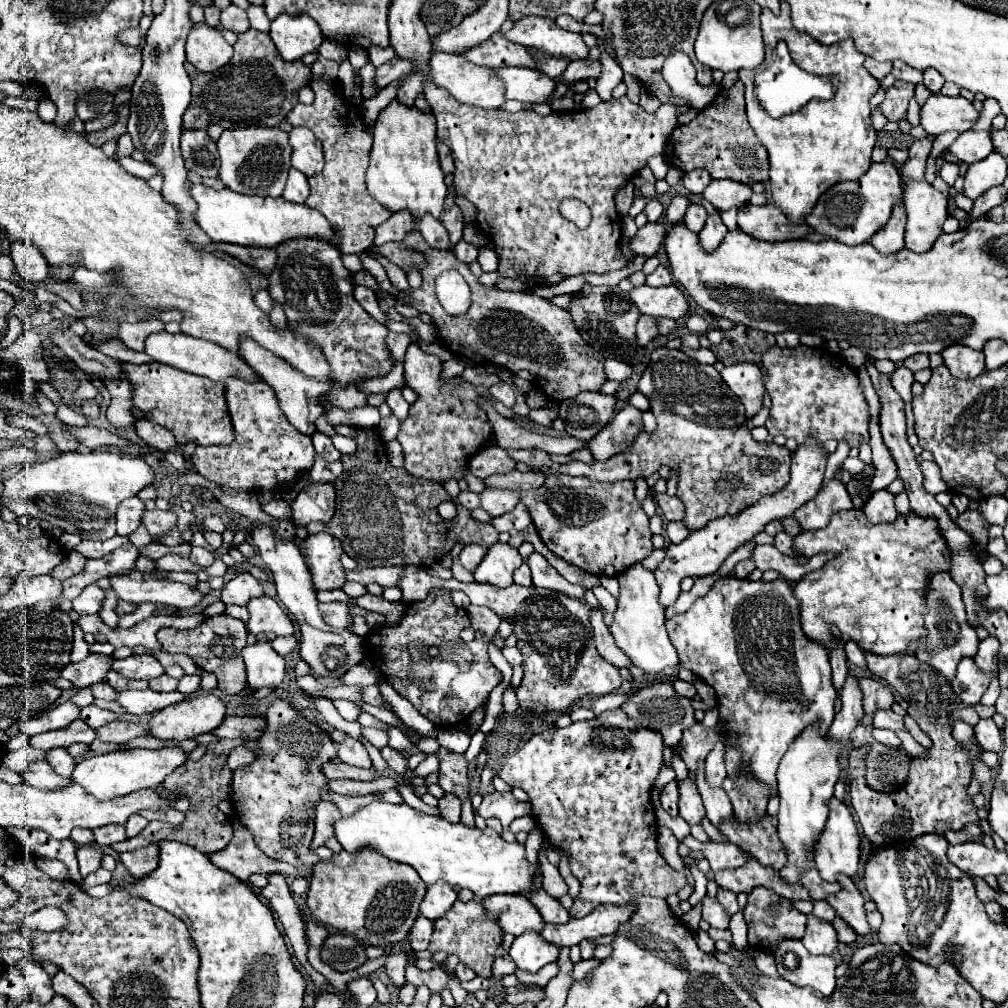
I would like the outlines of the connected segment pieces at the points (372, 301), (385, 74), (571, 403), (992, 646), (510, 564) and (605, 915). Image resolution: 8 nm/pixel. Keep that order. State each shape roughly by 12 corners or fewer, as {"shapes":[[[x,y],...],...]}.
{"shapes":[[[356,286],[354,296],[378,324],[386,324],[386,314],[376,294],[366,286]],[[402,58],[376,68],[374,88],[382,90],[402,74],[414,70]],[[580,392],[560,402],[570,436],[590,440],[612,420],[614,396]],[[988,636],[980,642],[974,662],[990,672],[996,668],[998,640]],[[498,542],[488,548],[474,578],[506,588],[524,560],[516,548]],[[602,904],[568,924],[546,924],[542,938],[562,946],[614,934],[632,906]]]}

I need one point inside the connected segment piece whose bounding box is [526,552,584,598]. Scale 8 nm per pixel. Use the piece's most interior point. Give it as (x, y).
(543, 574)

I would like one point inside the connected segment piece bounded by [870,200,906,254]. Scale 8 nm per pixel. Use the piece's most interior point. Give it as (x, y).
(890, 239)

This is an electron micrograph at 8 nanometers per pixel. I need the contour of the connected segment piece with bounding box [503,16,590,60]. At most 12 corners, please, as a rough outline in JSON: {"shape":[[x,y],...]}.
{"shape":[[540,16],[520,19],[503,35],[516,44],[586,58],[580,34]]}

